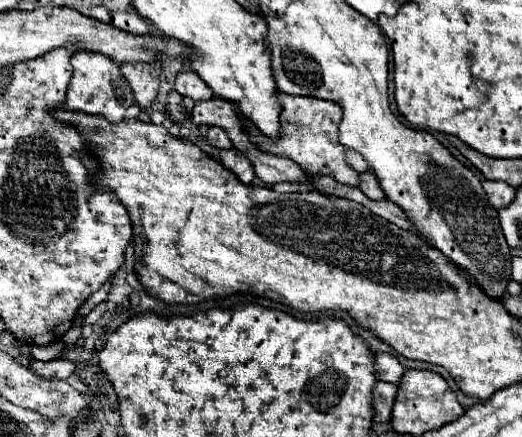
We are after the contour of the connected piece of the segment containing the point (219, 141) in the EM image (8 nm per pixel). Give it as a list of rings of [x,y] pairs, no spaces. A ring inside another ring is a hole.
[[[209,127],[207,141],[209,141],[209,145],[213,145],[217,149],[231,149],[233,147],[227,133],[223,133],[223,129],[219,129],[219,127]]]

